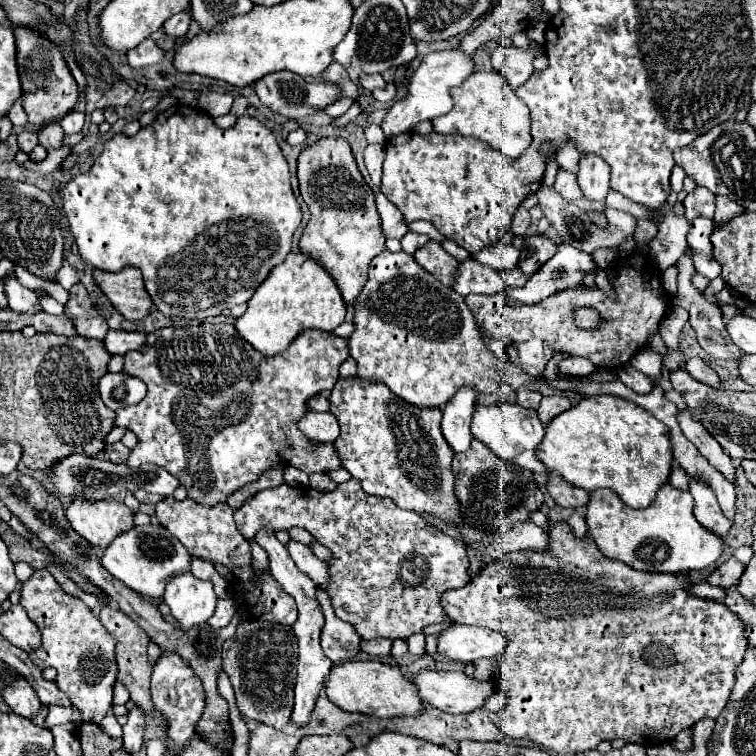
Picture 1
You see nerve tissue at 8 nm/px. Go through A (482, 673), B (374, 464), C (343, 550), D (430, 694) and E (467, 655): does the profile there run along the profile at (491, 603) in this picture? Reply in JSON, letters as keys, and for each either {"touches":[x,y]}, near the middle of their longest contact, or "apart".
{"A":{"touches":[497,666]},"B":{"touches":[529,551]},"C":{"touches":[448,590]},"D":{"touches":[496,682]},"E":{"touches":[487,627]}}

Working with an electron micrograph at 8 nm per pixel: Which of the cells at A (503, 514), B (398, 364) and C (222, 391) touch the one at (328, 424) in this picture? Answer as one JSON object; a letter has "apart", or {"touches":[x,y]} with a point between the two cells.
{"A":"apart","B":"apart","C":{"touches":[300,430]}}

